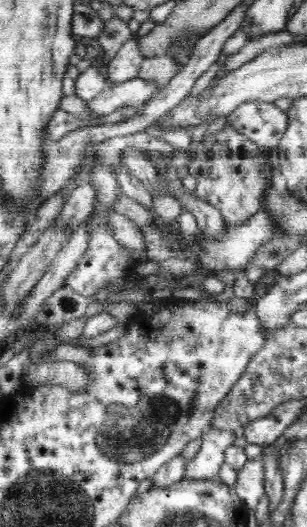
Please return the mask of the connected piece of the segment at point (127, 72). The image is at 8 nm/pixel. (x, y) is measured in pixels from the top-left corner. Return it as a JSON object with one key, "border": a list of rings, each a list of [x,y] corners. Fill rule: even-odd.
{"border":[[[132,33],[128,39],[118,49],[115,58],[107,63],[107,79],[110,85],[124,83],[124,81],[132,81],[138,77],[140,66],[143,62],[144,54],[140,50],[138,44],[139,38],[137,33]]]}

